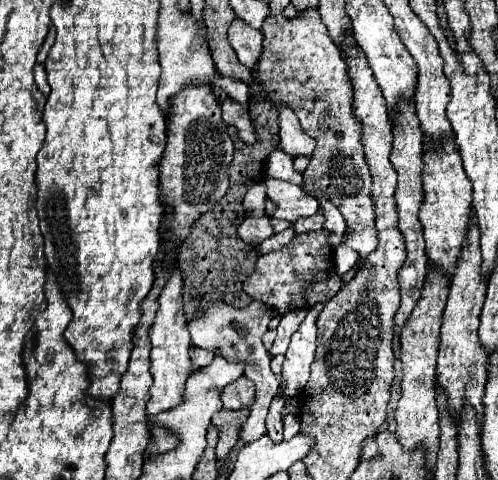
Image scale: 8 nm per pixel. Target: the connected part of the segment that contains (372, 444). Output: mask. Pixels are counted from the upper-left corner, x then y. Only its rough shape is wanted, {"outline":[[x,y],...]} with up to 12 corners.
{"outline":[[377,432],[363,440],[361,460],[377,456]]}

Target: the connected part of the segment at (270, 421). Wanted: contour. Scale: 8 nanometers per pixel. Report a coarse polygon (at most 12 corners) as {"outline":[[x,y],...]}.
{"outline":[[281,392],[267,414],[267,434],[277,444],[283,440]]}

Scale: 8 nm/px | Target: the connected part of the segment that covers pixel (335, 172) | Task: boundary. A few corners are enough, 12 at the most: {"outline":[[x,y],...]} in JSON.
{"outline":[[317,10],[269,16],[257,82],[317,142],[303,172],[377,248],[345,58]]}

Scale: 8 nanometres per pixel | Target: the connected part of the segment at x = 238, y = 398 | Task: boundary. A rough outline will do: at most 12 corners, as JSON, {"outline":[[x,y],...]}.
{"outline":[[241,376],[225,386],[227,410],[251,408],[255,384]]}

